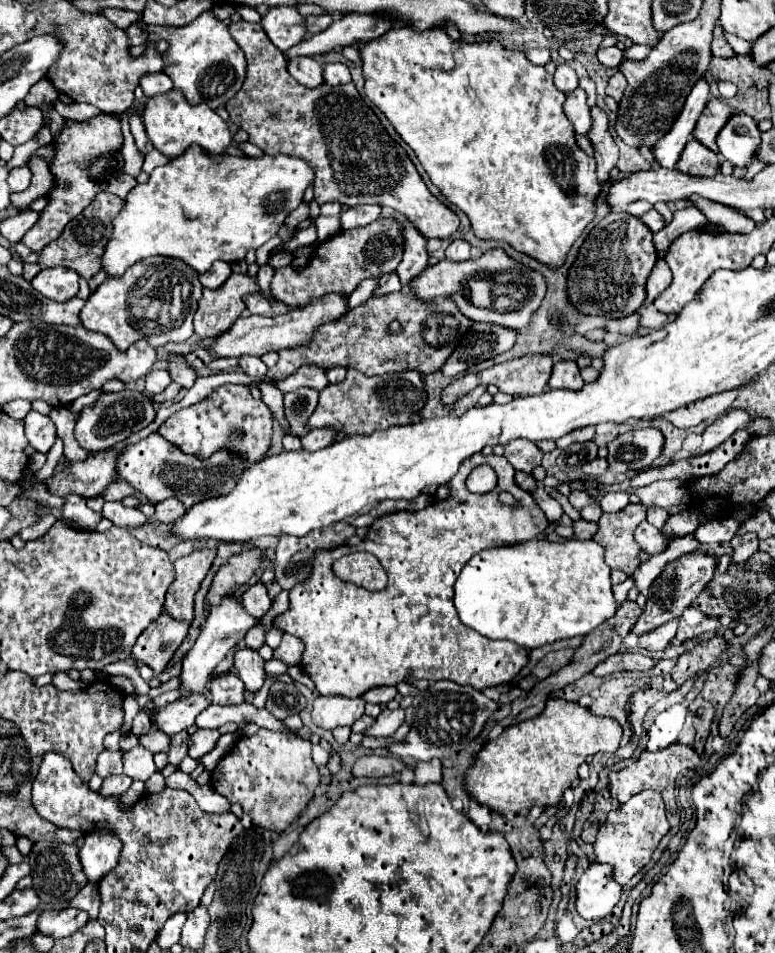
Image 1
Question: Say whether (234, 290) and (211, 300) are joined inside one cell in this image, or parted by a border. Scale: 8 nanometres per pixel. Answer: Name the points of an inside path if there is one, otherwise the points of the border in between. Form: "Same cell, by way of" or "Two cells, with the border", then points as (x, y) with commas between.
Same cell, by way of (211, 307)

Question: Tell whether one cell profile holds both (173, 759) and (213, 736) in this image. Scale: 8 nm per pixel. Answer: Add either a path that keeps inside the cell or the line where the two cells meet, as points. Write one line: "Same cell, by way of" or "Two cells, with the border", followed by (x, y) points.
Two cells, with the border (188, 756), (189, 738), (198, 730), (198, 728)

